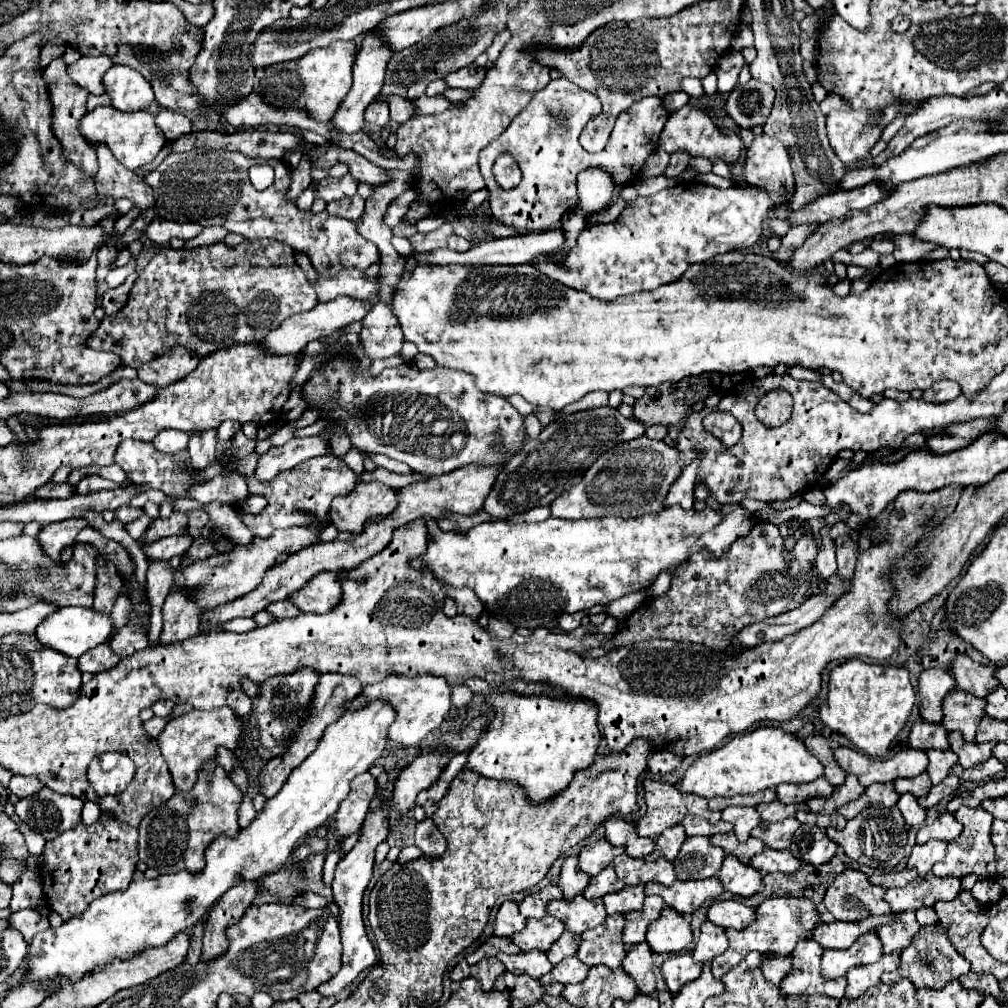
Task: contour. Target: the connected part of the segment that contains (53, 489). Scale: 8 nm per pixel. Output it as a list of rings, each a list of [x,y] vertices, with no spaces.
[[[48,482],[48,486],[40,488],[38,492],[34,492],[34,496],[30,498],[70,498],[76,494],[76,486],[64,482],[64,484],[54,484],[54,482]]]

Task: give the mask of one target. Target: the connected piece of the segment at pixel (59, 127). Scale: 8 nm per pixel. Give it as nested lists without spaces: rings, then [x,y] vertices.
[[[62,58],[52,60],[46,68],[44,68],[44,78],[48,82],[50,88],[50,100],[54,106],[52,112],[52,126],[54,126],[54,134],[56,138],[62,142],[64,146],[64,158],[70,160],[72,164],[76,164],[78,168],[82,168],[86,172],[88,178],[94,178],[96,170],[98,170],[98,162],[94,158],[94,148],[88,146],[86,138],[82,138],[80,134],[80,120],[86,116],[86,98],[88,98],[88,90],[84,90],[82,86],[74,84],[72,78],[66,72],[66,62]]]

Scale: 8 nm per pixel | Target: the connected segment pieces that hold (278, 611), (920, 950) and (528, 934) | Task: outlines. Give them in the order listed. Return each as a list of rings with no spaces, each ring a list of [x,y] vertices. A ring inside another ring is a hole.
[[[288,600],[272,602],[266,612],[268,612],[270,616],[274,616],[274,618],[292,618],[292,616],[298,616],[298,614],[300,614],[300,610],[294,608],[292,602],[288,602]]]
[[[938,928],[938,930],[920,930],[914,936],[914,942],[906,950],[902,950],[902,954],[900,954],[900,966],[898,966],[898,970],[894,974],[890,974],[890,978],[892,980],[906,978],[916,988],[942,990],[948,982],[958,980],[966,972],[970,972],[970,962],[962,960],[962,956],[950,944],[946,930]]]
[[[544,916],[540,920],[530,918],[526,928],[518,934],[512,936],[512,942],[516,946],[520,946],[522,952],[530,952],[530,950],[540,950],[540,952],[548,952],[550,946],[562,936],[564,926],[558,918],[554,916]]]

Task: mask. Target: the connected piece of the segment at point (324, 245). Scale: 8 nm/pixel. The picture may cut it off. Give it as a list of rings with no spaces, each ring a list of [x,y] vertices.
[[[222,150],[172,152],[156,170],[144,176],[144,182],[152,186],[156,214],[164,220],[222,226],[248,240],[272,238],[286,242],[294,250],[306,252],[316,270],[340,270],[342,266],[358,266],[364,270],[380,262],[378,246],[364,240],[354,230],[352,220],[330,216],[328,212],[302,212],[294,202],[286,202],[290,168],[284,166],[282,160],[274,162],[274,184],[262,192],[258,192],[248,180],[250,166],[250,158]]]

